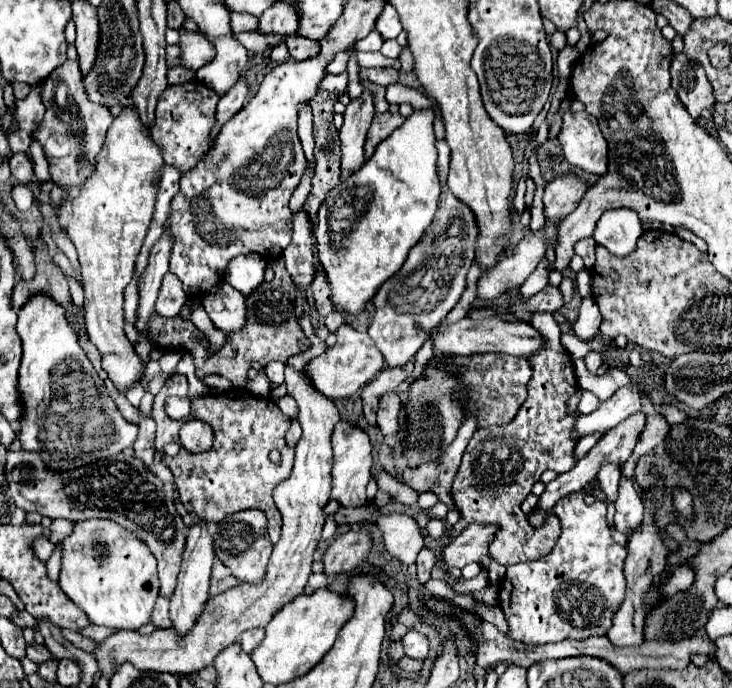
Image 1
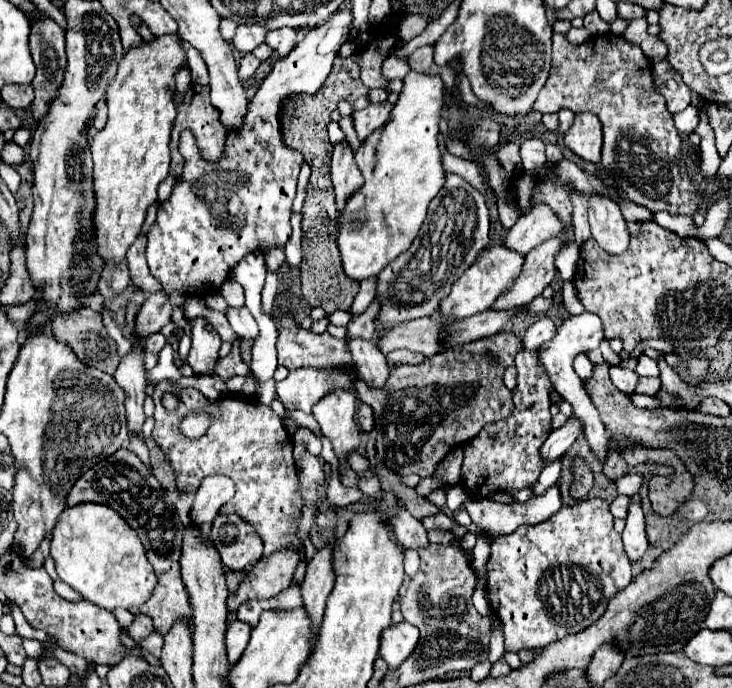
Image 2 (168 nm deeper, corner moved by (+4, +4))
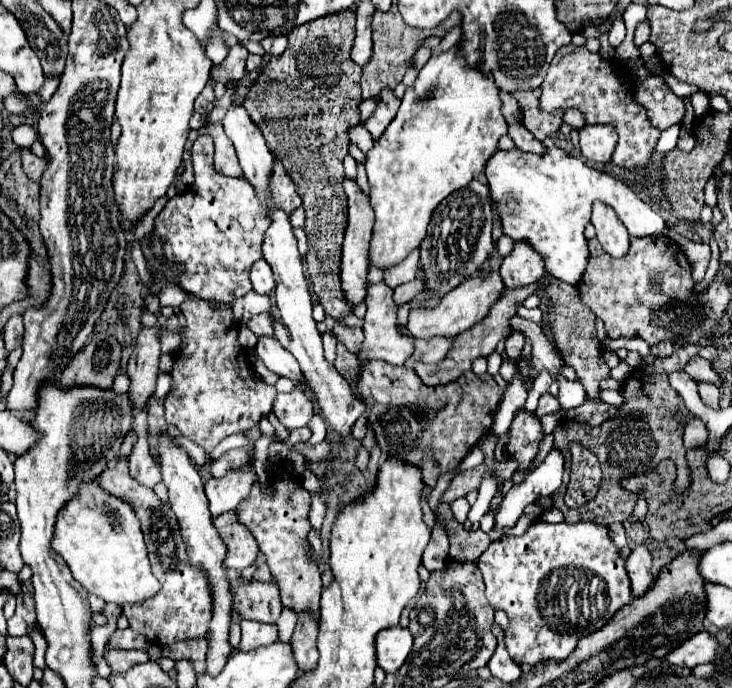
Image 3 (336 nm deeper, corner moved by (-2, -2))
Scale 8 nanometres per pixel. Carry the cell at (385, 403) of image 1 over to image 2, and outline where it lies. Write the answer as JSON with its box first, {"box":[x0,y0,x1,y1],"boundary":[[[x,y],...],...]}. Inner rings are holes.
{"box":[348,338,390,388],"boundary":[[[356,338],[356,340],[350,340],[348,344],[350,344],[348,348],[360,380],[370,388],[382,388],[382,384],[386,384],[390,376],[390,370],[386,366],[386,356],[378,350],[374,342],[368,342],[368,340]]]}

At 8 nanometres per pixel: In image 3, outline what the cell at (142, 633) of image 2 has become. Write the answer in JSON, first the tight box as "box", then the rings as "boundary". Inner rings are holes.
{"box":[106,628,148,650],"boundary":[[[126,628],[126,630],[116,630],[116,632],[108,638],[106,648],[120,648],[120,650],[140,648],[140,650],[148,650],[148,640],[146,640],[142,634],[138,634],[138,632],[134,632],[134,630]]]}

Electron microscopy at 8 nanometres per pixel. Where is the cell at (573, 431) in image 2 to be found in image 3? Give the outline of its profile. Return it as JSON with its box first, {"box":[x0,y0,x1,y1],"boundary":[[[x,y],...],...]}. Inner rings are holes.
{"box":[494,450,564,540],"boundary":[[[552,450],[546,460],[526,476],[526,480],[518,486],[512,486],[512,490],[506,494],[494,522],[494,530],[498,536],[494,540],[506,538],[504,530],[514,528],[520,514],[528,504],[532,504],[538,498],[550,496],[560,488],[562,482],[562,470],[564,470],[564,456],[560,450]]]}

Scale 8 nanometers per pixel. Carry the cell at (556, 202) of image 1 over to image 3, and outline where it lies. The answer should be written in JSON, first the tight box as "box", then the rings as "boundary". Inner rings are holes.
{"box":[500,242,544,290],"boundary":[[[516,242],[514,250],[502,260],[500,276],[506,290],[532,284],[544,276],[544,260],[526,242]]]}

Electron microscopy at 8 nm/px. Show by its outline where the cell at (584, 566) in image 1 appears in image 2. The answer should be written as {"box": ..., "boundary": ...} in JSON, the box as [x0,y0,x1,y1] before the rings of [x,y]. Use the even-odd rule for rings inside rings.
{"box":[486,498,632,650],"boundary":[[[592,498],[576,506],[562,506],[546,522],[518,528],[516,532],[494,540],[486,564],[486,588],[492,610],[504,630],[506,650],[544,648],[566,634],[586,630],[606,612],[610,598],[632,582],[632,562],[622,548],[620,534],[612,528],[612,520],[608,502]]]}

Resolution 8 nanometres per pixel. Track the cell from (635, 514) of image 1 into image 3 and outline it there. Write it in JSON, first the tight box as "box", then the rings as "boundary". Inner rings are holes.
{"box":[626,544,654,596],"boundary":[[[638,544],[632,550],[630,558],[626,560],[626,570],[628,570],[630,586],[632,586],[632,596],[644,594],[652,586],[654,578],[650,574],[650,566],[652,566],[652,554],[650,554],[650,550],[644,544]]]}

